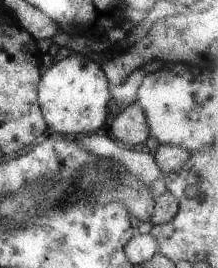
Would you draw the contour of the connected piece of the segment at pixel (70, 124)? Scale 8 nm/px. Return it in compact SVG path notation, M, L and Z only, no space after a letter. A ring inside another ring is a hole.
M73 52L56 60L47 69L47 72L40 77L37 88L38 104L43 112L45 123L53 135L57 137L80 137L107 130L111 117L108 104L112 99L111 94L109 94L109 84L105 72L91 57Z

